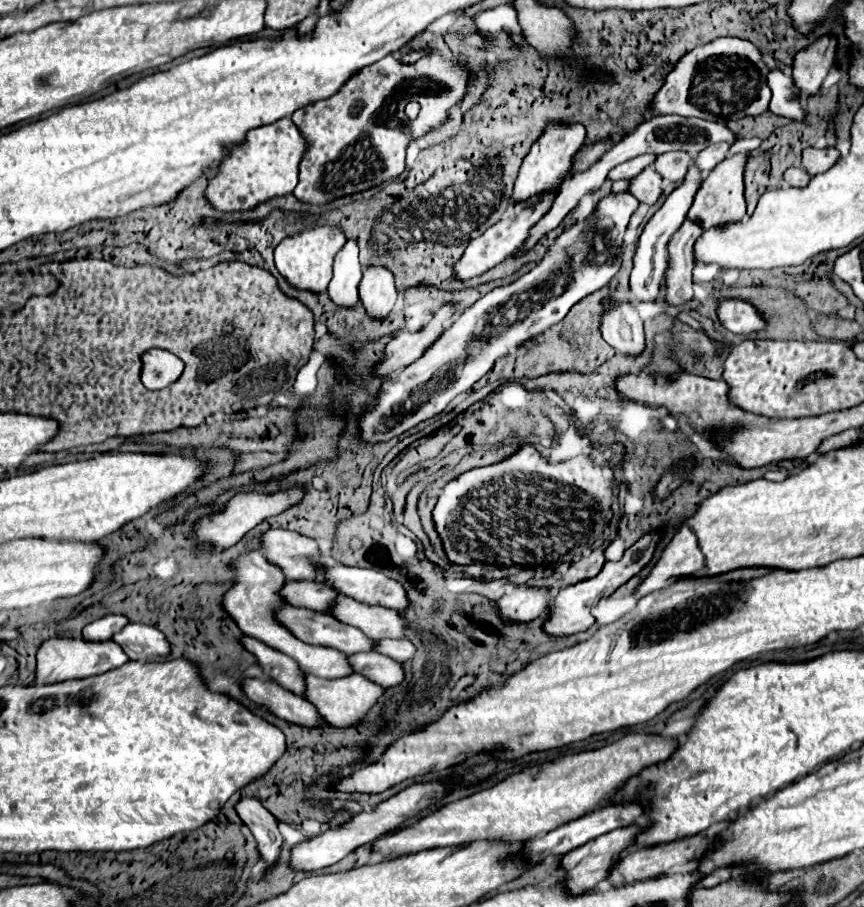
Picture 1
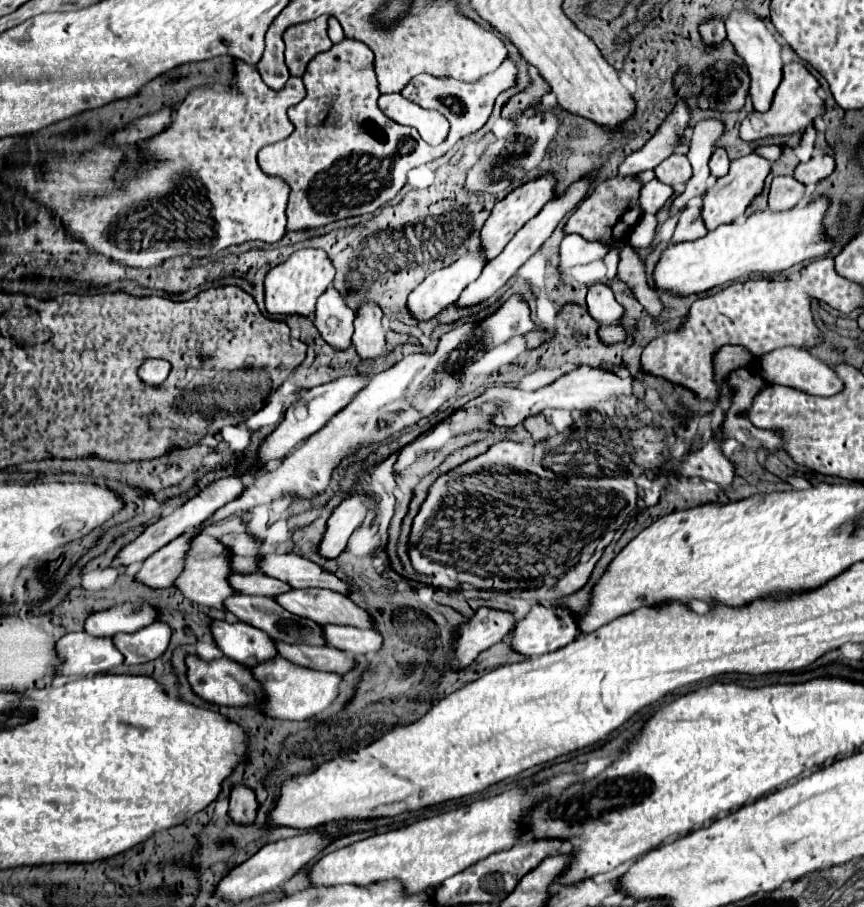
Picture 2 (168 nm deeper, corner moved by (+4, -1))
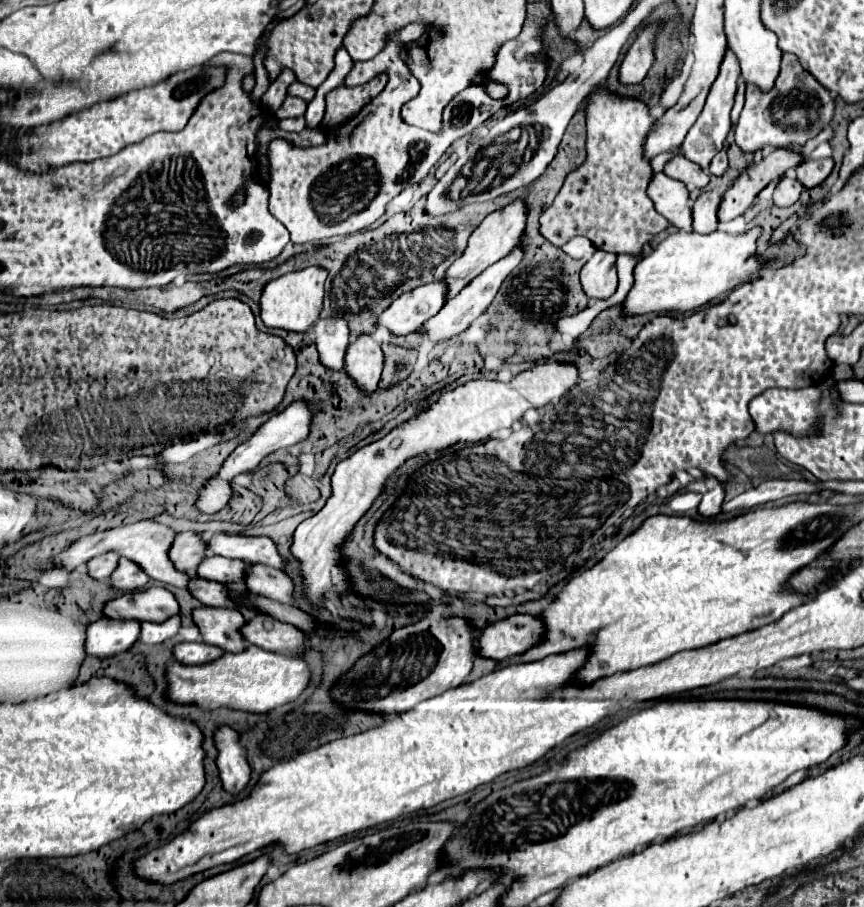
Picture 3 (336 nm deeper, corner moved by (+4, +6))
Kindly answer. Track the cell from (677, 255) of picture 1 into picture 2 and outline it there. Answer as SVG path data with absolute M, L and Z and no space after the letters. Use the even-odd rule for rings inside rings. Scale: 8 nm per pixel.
M694 198L688 202L686 210L680 214L680 222L674 230L674 236L672 236L672 244L678 244L678 242L684 242L684 240L698 240L700 236L706 236L708 230L704 226L704 220L702 220L702 200L700 198Z

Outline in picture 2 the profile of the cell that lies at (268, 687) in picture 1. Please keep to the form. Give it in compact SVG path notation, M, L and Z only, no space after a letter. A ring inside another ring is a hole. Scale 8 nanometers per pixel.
M188 654L186 656L186 668L188 668L188 682L194 690L194 694L198 694L200 698L214 702L218 706L248 706L248 704L256 704L258 696L260 696L260 684L252 678L252 674L248 672L248 668L236 664L234 660L228 660L226 656L218 658L218 660L202 660L198 656Z

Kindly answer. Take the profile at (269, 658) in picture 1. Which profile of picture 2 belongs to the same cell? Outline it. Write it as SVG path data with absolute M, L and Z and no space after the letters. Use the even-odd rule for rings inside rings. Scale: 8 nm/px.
M214 620L210 630L222 654L246 668L254 668L256 664L276 656L274 642L264 632L244 622L230 624L224 620Z

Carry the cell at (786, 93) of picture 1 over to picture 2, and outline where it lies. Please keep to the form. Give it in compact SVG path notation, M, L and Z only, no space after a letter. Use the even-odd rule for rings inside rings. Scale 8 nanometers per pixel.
M734 10L726 18L726 32L734 52L744 60L750 76L750 98L754 110L768 112L774 92L782 80L782 58L780 58L780 42L774 38L774 32L766 26L766 22L750 10Z

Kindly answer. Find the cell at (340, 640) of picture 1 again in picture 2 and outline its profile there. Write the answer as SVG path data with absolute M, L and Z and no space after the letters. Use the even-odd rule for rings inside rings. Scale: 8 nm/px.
M232 594L226 602L224 608L228 612L232 612L240 622L246 622L262 632L266 632L272 640L284 640L288 644L312 644L312 646L324 646L324 638L322 638L322 630L316 622L294 616L290 612L286 612L280 604L276 604L274 600L268 600L266 596L244 596L244 594Z

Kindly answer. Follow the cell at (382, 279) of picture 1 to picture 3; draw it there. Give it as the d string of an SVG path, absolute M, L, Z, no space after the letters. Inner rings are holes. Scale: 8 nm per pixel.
M368 333L358 335L356 341L352 341L346 349L346 363L344 363L346 371L352 379L358 381L358 385L366 393L372 393L378 387L382 363L384 363L382 347Z

